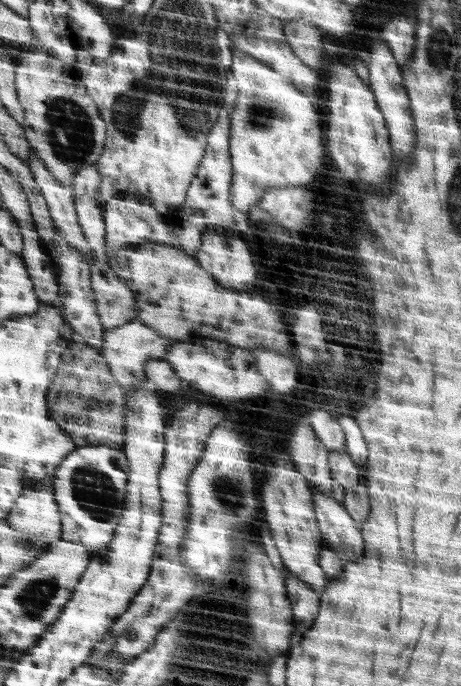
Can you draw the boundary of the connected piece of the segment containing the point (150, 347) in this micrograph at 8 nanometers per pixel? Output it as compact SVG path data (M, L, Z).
M140 319L130 321L127 325L120 326L114 330L105 331L103 338L103 353L106 361L109 362L113 375L124 387L125 391L133 393L136 382L146 381L146 364L151 359L162 359L167 356L169 348L176 342L184 341L160 335L156 329L149 327Z

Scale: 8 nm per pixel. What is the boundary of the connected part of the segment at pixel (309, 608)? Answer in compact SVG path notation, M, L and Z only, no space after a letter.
M295 576L290 577L287 582L288 594L292 594L292 610L296 614L296 630L306 632L314 624L314 618L318 617L321 595Z

